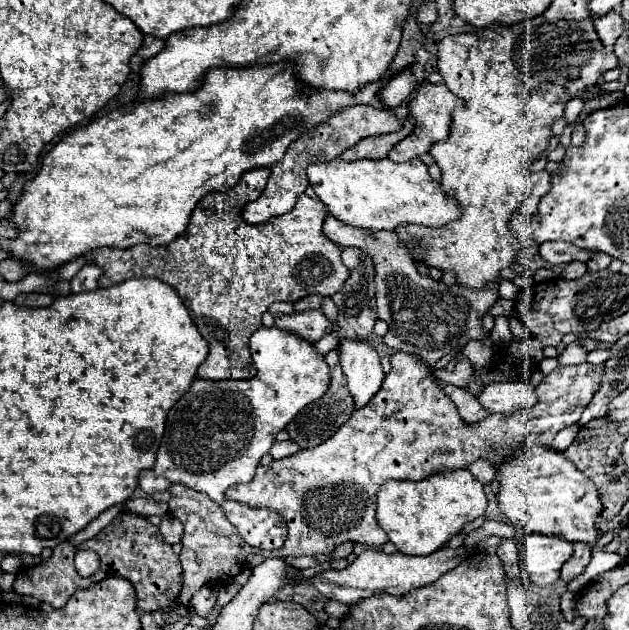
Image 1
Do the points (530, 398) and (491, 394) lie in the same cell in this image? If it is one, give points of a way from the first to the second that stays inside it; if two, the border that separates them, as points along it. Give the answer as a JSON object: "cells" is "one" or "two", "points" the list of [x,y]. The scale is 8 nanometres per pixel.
{"cells":"one","points":[[510,396]]}

